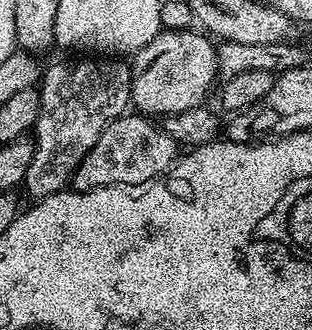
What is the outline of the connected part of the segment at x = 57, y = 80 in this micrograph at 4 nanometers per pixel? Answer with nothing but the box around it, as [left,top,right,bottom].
[24,59,131,198]

